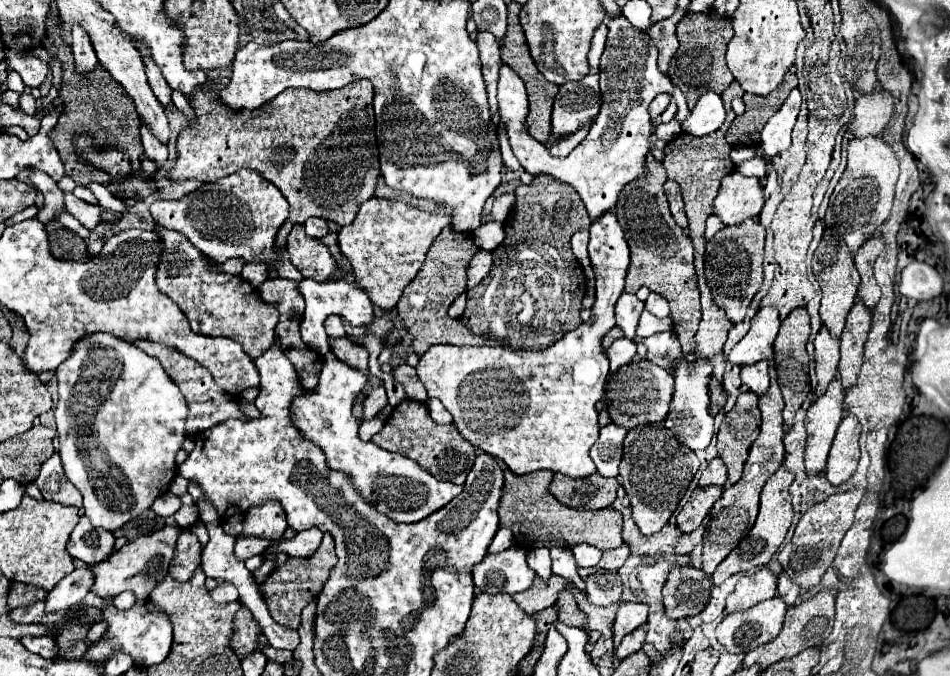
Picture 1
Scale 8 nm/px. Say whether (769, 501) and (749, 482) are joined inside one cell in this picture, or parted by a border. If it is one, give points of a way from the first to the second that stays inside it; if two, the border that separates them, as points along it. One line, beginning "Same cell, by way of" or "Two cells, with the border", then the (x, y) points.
Two cells, with the border (720, 564), (754, 526), (759, 513), (759, 498), (762, 487), (783, 464)

